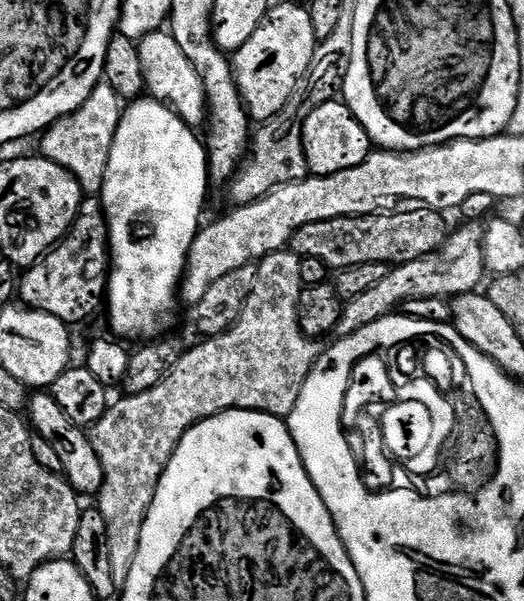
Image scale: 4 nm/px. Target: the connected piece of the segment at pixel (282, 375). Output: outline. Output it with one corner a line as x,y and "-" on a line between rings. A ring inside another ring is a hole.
288,248
275,250
272,254
266,255
266,257
260,259
256,266
254,288
250,292
250,296
242,308
242,316
238,316
238,320
229,330
213,338
197,341
197,346
194,347
192,351
189,349
186,356
180,357
178,364
174,364
174,368
157,384
157,386
150,388
146,392
120,396
117,402
115,399
115,401
109,405
108,411
105,412
102,419
98,420
98,424
94,424
90,427
88,435
91,444
94,446
94,452
98,452
98,460
102,460
104,483
98,495
98,501
100,501
98,502
98,508
102,512
102,520
106,520
106,536
110,540
110,568
114,568
114,580
117,584
122,584
130,572
130,564
134,562
134,556
138,550
138,540
142,536
144,517
148,515
148,509
154,500
154,492
162,480
162,472
166,472
166,464
170,464
170,456
174,456
174,452
180,443
181,436
185,434
191,426
207,418
213,418
216,414
221,414
227,410
257,410
263,414
273,414
275,418
283,419
287,419
288,415
294,412
294,404
298,404
298,396
300,395
302,384
306,384
306,380
310,376
310,372
314,368
317,358
319,358
322,353
321,343
305,336
302,332
302,328
298,324
298,296
300,295
301,289
302,283
300,281
299,256
292,253
291,249

